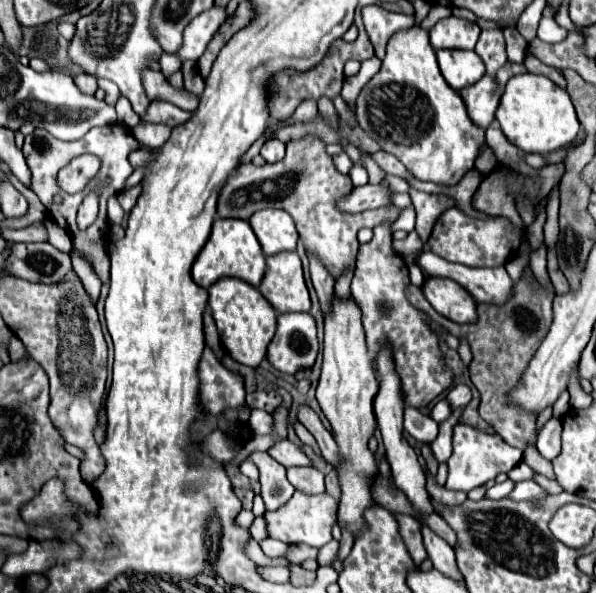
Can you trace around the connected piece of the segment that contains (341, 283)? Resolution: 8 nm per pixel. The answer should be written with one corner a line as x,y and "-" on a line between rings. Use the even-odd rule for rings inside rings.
354,271
342,275
342,277
336,281
334,293
336,293
338,299
350,299
350,279
352,279
352,273
354,273

